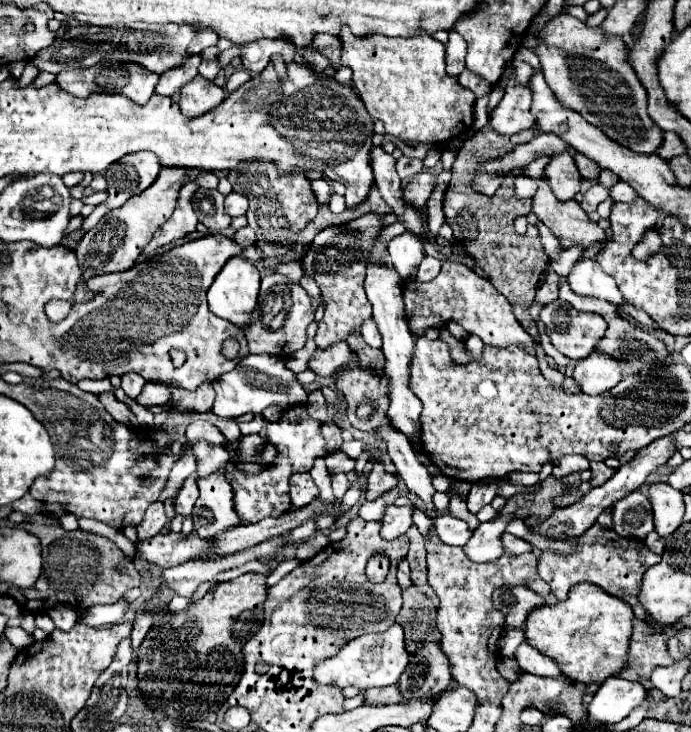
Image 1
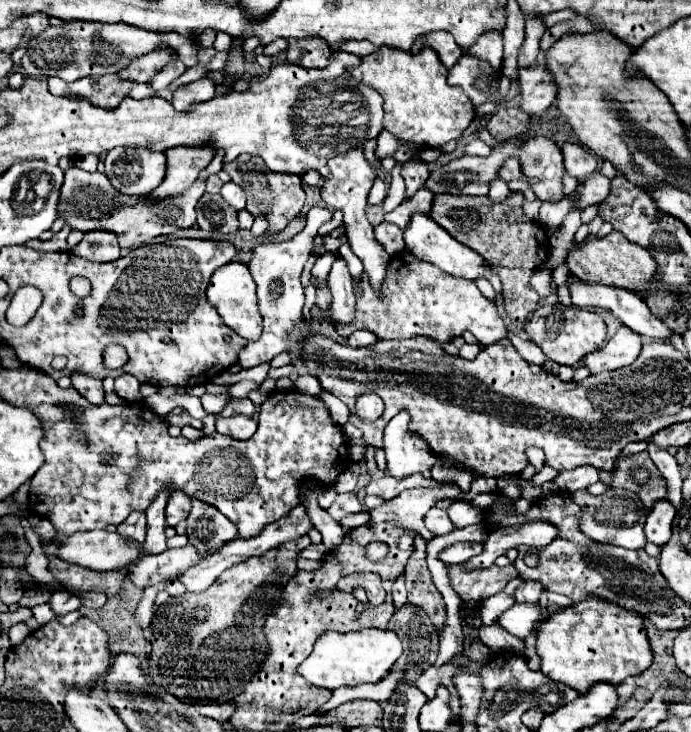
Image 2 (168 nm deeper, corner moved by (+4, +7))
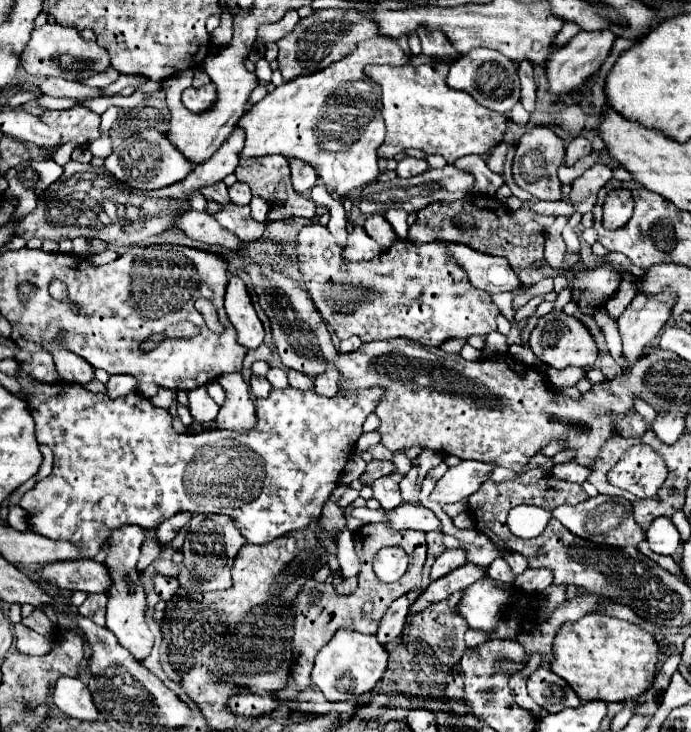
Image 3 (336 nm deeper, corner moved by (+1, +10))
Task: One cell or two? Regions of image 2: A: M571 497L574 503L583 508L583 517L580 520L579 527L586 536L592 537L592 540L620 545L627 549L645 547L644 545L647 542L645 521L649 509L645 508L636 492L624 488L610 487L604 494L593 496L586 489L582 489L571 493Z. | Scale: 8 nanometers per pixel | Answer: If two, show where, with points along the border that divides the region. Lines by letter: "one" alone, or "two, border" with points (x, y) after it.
A: one

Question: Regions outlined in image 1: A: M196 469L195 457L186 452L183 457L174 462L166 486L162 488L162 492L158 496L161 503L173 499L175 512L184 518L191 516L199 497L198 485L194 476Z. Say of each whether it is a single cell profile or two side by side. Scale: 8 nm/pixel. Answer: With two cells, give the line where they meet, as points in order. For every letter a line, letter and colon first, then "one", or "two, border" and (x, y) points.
A: two, border (193, 475), (181, 485), (174, 499)

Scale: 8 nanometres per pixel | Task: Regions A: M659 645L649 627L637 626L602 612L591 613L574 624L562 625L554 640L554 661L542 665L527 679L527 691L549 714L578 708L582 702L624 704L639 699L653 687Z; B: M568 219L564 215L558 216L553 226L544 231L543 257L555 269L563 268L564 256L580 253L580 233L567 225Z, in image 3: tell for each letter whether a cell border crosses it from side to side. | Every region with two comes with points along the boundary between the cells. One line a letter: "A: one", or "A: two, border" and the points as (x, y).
A: two, border (549, 665), (566, 682), (582, 701)
B: two, border (566, 224), (561, 230), (561, 237), (566, 244), (565, 250), (567, 255)

